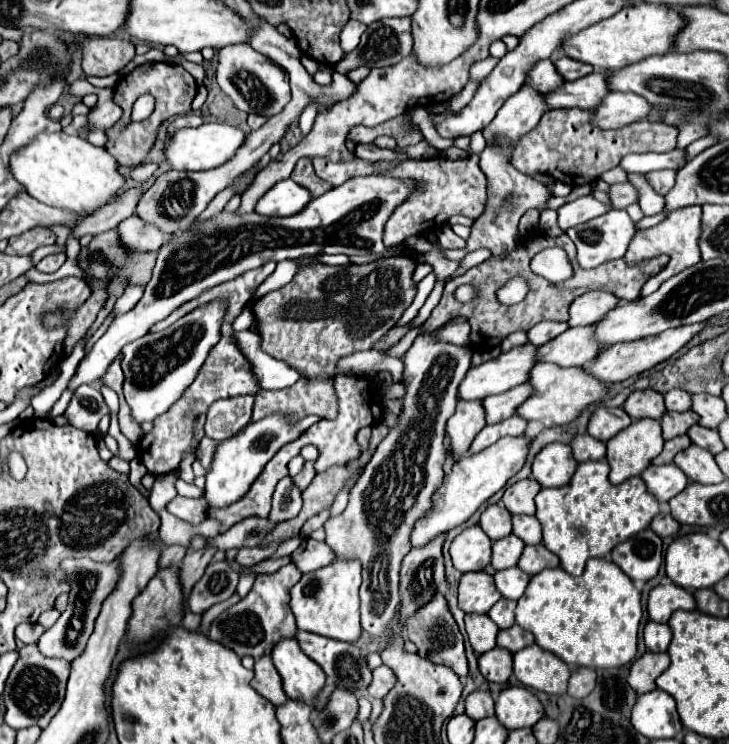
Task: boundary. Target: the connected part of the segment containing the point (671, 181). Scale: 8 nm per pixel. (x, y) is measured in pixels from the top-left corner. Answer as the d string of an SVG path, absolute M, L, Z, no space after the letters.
M655 171L645 175L645 179L659 195L667 195L675 185L675 171Z

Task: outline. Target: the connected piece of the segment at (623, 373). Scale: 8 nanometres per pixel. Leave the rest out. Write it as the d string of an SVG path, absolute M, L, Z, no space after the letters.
M705 323L699 325L687 325L683 329L667 329L667 333L659 333L655 337L645 337L643 341L629 341L629 343L619 343L619 345L609 345L607 349L603 349L597 359L587 365L587 371L591 375L595 375L597 379L601 379L603 383L617 383L617 381L625 381L631 377L637 377L645 371L649 371L651 367L663 363L665 359L669 359L671 355L675 355L683 345L687 345L697 333L701 333L705 327Z

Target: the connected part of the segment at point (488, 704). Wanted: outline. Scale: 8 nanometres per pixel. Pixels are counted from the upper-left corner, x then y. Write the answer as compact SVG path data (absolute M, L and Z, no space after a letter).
M473 691L467 699L465 699L465 713L473 719L479 721L483 717L491 717L495 715L495 703L489 691Z

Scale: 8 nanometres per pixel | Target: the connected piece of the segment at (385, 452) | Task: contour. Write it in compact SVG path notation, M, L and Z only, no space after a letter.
M437 331L421 333L413 341L411 349L407 351L403 363L403 383L407 385L407 393L403 397L405 409L401 413L401 423L391 429L391 433L379 443L373 459L367 463L365 471L357 479L355 487L349 493L349 503L345 511L325 523L327 545L335 551L337 557L343 559L357 559L363 567L363 583L361 583L361 627L379 637L383 643L389 639L389 621L395 615L395 607L399 605L399 569L403 557L411 549L411 531L413 525L431 511L431 495L443 483L443 461L445 461L445 423L455 413L457 403L457 387L463 381L469 369L469 349L445 343L437 339Z

